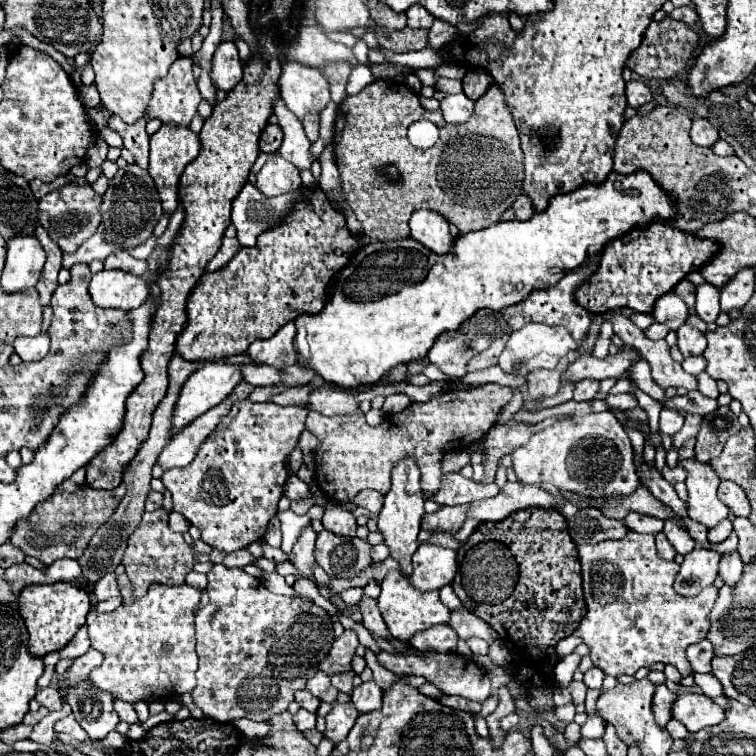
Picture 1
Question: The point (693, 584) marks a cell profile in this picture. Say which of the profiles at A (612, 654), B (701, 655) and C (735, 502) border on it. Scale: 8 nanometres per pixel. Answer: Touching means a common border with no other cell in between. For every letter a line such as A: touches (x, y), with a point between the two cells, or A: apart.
A: touches (685, 595)
B: apart
C: apart

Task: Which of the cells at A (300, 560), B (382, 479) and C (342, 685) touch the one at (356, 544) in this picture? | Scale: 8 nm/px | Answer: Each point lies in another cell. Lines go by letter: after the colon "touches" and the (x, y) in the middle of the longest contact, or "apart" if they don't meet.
A: touches (313, 548)
B: apart
C: apart

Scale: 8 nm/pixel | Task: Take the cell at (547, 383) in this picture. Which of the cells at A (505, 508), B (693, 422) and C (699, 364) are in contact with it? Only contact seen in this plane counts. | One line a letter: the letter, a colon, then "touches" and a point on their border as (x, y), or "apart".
A: apart
B: apart
C: apart

